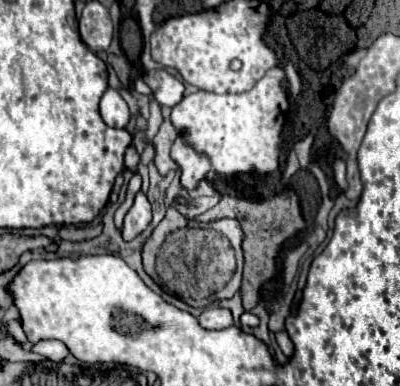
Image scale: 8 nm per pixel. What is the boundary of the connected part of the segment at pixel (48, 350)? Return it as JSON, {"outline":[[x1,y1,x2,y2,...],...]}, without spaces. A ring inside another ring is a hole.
{"outline":[[41,340,31,346,31,352,41,354,53,362,59,362,59,352,69,352,61,340]]}

